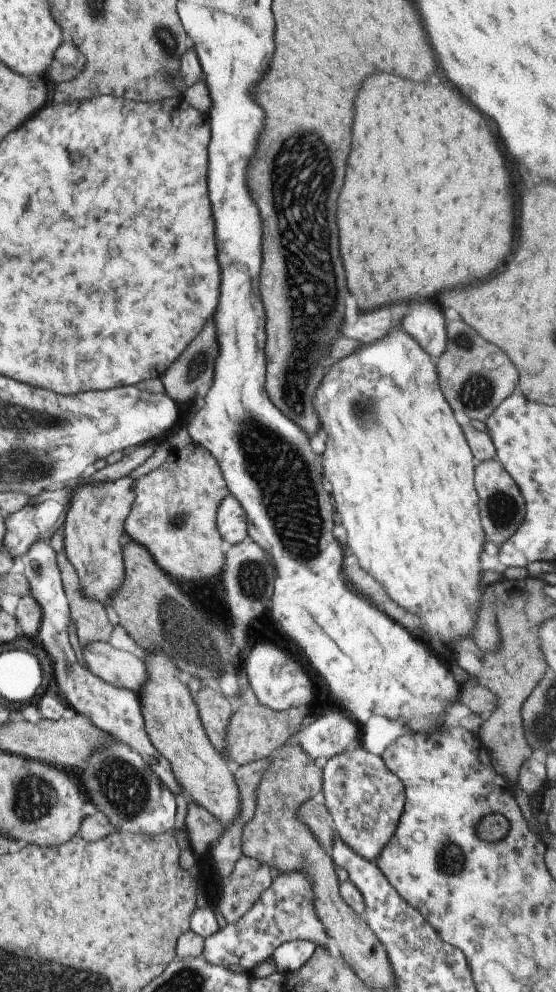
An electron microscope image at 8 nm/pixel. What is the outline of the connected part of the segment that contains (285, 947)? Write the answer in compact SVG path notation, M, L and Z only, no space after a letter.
M292 939L280 944L272 954L276 972L289 975L298 972L314 954L317 945L310 939Z

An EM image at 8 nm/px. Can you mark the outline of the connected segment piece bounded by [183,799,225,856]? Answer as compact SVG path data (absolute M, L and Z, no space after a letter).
M188 800L184 829L188 835L190 848L199 856L218 842L225 825L206 808Z

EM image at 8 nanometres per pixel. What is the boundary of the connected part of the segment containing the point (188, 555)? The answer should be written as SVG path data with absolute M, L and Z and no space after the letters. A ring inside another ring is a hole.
M190 442L181 449L172 449L164 463L156 470L135 480L135 498L130 514L124 520L126 538L141 544L153 556L162 572L166 572L174 582L204 582L220 578L226 562L227 545L217 528L217 512L220 503L228 494L220 464L207 448Z

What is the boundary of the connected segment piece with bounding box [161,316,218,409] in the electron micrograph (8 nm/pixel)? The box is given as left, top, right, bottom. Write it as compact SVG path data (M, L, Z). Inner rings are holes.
M214 316L206 322L206 328L188 344L178 360L164 372L161 381L164 393L183 409L186 395L192 386L210 380L214 376L214 362L218 356L218 336Z

